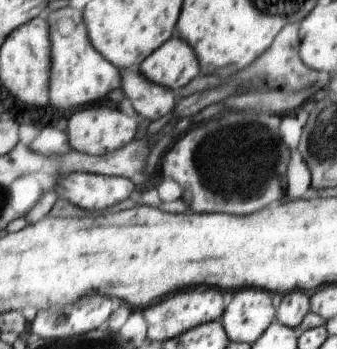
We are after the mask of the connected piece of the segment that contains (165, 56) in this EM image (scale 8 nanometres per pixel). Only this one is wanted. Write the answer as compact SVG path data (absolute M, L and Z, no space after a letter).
M173 36L151 52L137 69L149 81L176 92L200 72L196 57L191 45Z

